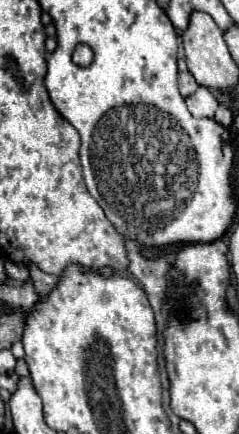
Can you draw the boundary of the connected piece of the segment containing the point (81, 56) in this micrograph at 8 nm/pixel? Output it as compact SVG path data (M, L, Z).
M78 45L74 50L72 59L77 65L90 65L92 63L92 49L88 45Z

